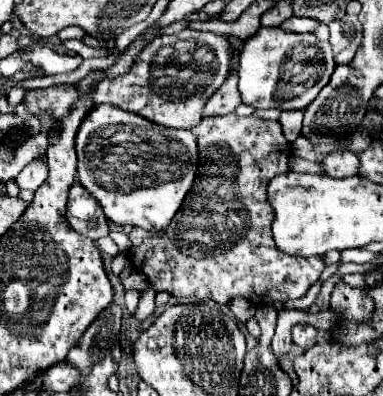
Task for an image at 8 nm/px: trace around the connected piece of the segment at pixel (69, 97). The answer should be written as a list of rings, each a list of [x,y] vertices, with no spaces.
[[[61,83],[61,85],[51,85],[47,89],[31,89],[25,91],[23,97],[23,105],[31,115],[49,115],[57,121],[69,117],[69,113],[73,111],[75,103],[79,99],[77,89],[73,89],[73,85]]]

